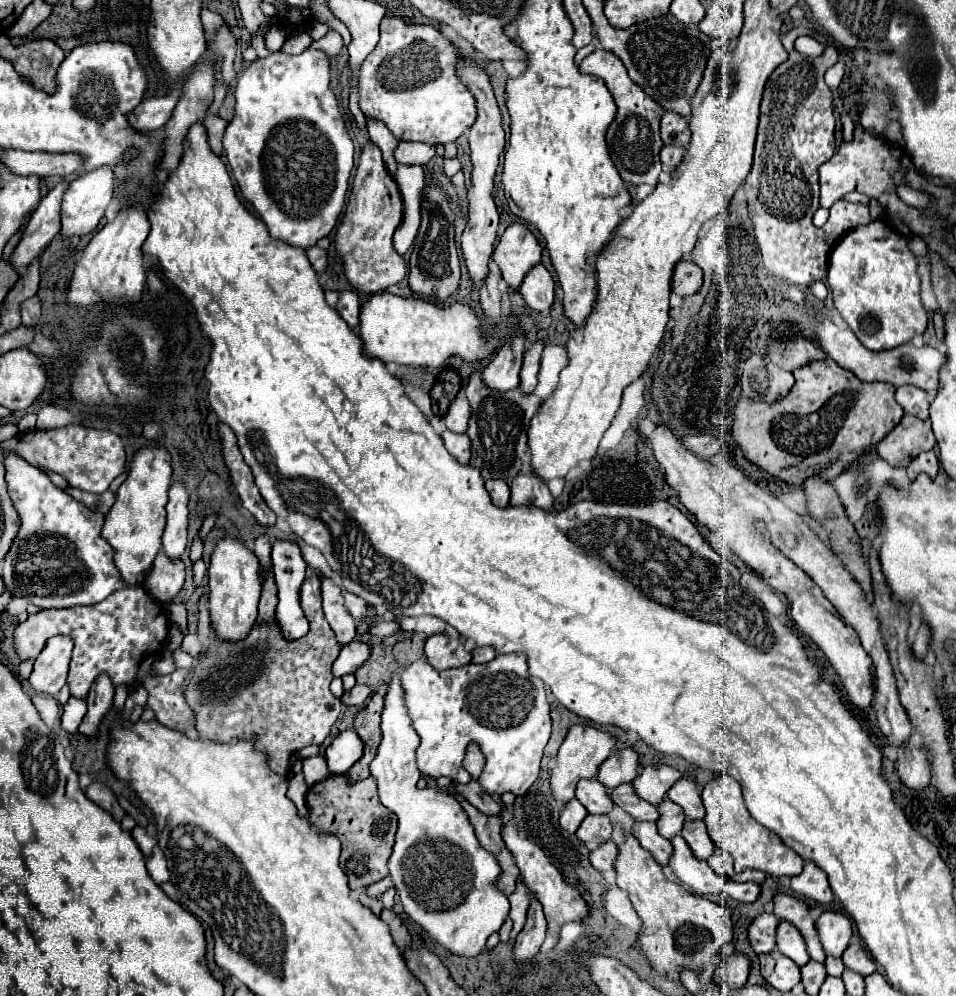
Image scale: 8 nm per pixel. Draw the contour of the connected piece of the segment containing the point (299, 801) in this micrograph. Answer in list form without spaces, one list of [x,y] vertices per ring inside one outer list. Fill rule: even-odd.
[[[293,774],[291,780],[289,780],[289,790],[287,790],[287,796],[295,802],[297,810],[301,816],[307,816],[307,806],[305,806],[305,794],[307,794],[309,786],[307,782],[303,780],[303,774]]]

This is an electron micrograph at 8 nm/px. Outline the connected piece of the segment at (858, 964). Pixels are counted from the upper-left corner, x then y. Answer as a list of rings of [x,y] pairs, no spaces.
[[[853,942],[845,952],[843,952],[843,962],[847,968],[859,972],[861,976],[869,976],[875,972],[875,962],[873,958],[869,956],[869,952],[859,944],[859,942]]]

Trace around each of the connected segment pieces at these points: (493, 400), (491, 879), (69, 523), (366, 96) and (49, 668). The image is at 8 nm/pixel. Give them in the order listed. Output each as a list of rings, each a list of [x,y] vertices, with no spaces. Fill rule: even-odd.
[[[481,366],[473,370],[473,374],[467,380],[465,394],[471,406],[471,420],[469,420],[469,430],[467,436],[471,438],[473,446],[473,458],[471,466],[479,468],[485,478],[509,478],[515,472],[511,470],[521,470],[523,462],[527,460],[527,432],[531,418],[535,416],[537,408],[543,404],[543,400],[535,394],[525,394],[523,390],[493,390],[485,386],[481,378]]]
[[[393,674],[389,682],[381,732],[383,740],[369,768],[377,780],[381,804],[399,818],[389,874],[403,908],[411,920],[451,954],[463,958],[477,956],[485,950],[487,938],[501,928],[509,914],[507,896],[495,888],[501,868],[495,856],[477,842],[467,814],[451,794],[439,788],[417,788],[417,780],[421,778],[415,764],[417,734],[403,704],[399,674]]]
[[[7,456],[5,468],[7,468],[9,494],[21,516],[21,530],[19,530],[9,554],[5,556],[5,564],[1,570],[1,576],[5,572],[3,582],[11,590],[13,596],[25,598],[29,604],[35,604],[37,608],[71,608],[71,606],[101,602],[109,594],[113,594],[121,588],[127,588],[127,586],[141,586],[141,582],[129,584],[121,578],[121,574],[113,562],[113,548],[101,536],[101,528],[105,524],[103,514],[89,510],[87,506],[83,506],[81,502],[71,498],[67,492],[59,490],[49,480],[47,474],[29,466],[23,458]]]
[[[395,16],[381,20],[381,40],[375,50],[361,62],[357,76],[359,108],[365,118],[383,122],[389,132],[401,142],[423,142],[429,146],[455,142],[475,122],[475,100],[473,94],[455,76],[455,64],[459,50],[433,26],[425,24],[403,24]]]
[[[53,636],[35,660],[29,682],[35,692],[57,696],[67,682],[73,640],[69,636]]]

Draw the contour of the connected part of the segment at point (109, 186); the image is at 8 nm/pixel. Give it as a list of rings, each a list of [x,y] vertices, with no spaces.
[[[97,168],[89,174],[83,174],[77,180],[73,180],[69,184],[69,188],[65,190],[63,200],[61,200],[61,230],[59,230],[59,236],[61,238],[81,238],[81,236],[93,232],[99,226],[105,208],[113,200],[113,188],[115,188],[115,178],[113,178],[111,168]]]

